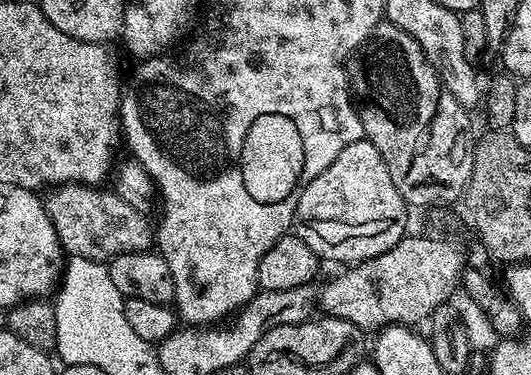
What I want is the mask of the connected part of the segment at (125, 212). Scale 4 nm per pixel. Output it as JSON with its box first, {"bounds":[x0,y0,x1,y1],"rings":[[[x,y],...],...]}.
{"bounds":[45,185,152,263],"rings":[[[56,185],[46,194],[45,204],[63,252],[71,257],[110,263],[117,255],[146,253],[152,248],[152,222],[147,222],[144,214],[133,211],[133,207],[110,188]]]}

